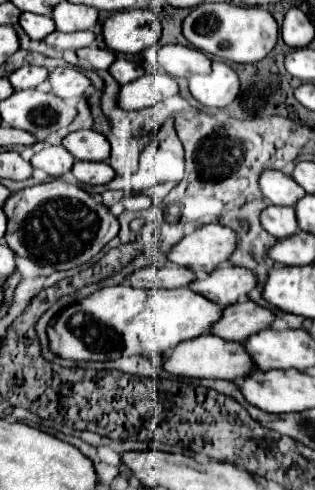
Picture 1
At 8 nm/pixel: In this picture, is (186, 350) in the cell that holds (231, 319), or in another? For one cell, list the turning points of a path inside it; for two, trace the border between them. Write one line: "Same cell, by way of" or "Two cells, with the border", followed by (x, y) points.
Two cells, with the border (209, 334), (220, 336), (222, 337), (222, 339), (225, 339), (226, 341), (243, 342)

